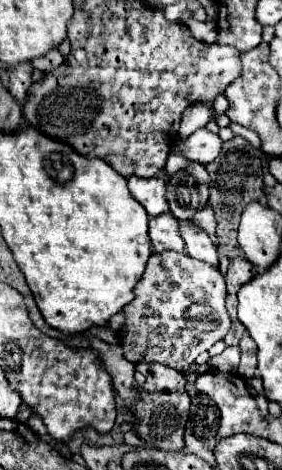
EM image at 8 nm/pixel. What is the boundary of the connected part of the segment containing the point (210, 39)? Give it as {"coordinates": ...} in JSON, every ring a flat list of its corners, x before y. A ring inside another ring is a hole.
{"coordinates":[[194,18,188,20,188,30,192,32,192,36,196,36,196,40,200,42,206,42,206,44,214,44,216,42,216,36,218,36,218,28,216,28,216,22,198,22]]}

